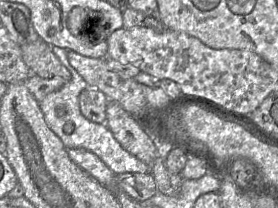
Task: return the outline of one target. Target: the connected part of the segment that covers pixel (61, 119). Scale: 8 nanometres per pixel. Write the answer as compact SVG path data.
M50 45L50 48L54 55L70 72L71 79L66 82L61 89L48 94L39 102L48 127L61 139L67 149L81 148L94 153L116 175L127 172L150 173L150 167L123 149L105 123L94 123L83 116L79 106L79 95L89 86L76 69L70 65L67 58L68 50L53 45Z

